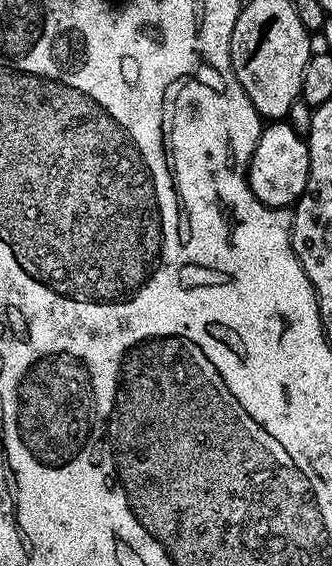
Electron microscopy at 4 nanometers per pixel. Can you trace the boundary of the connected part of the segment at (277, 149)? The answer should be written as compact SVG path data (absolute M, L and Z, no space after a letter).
M275 120L262 127L255 151L251 153L247 183L251 185L251 191L259 202L264 202L272 208L287 208L298 202L303 195L310 167L306 141L287 120Z

